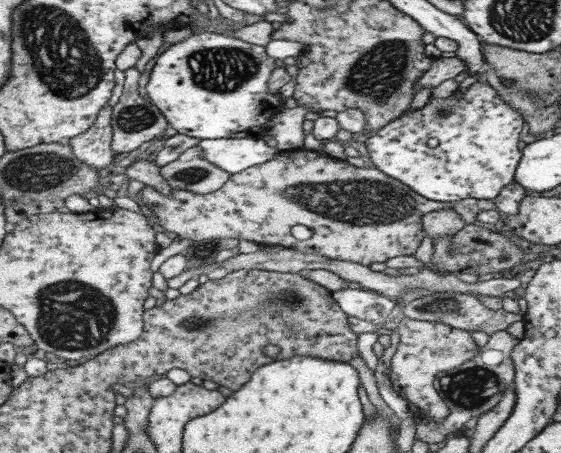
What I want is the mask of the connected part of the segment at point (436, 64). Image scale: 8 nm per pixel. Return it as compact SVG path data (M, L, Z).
M455 56L447 58L437 57L431 61L427 71L413 83L413 94L417 93L419 89L433 89L439 83L455 77L464 69L465 63Z

